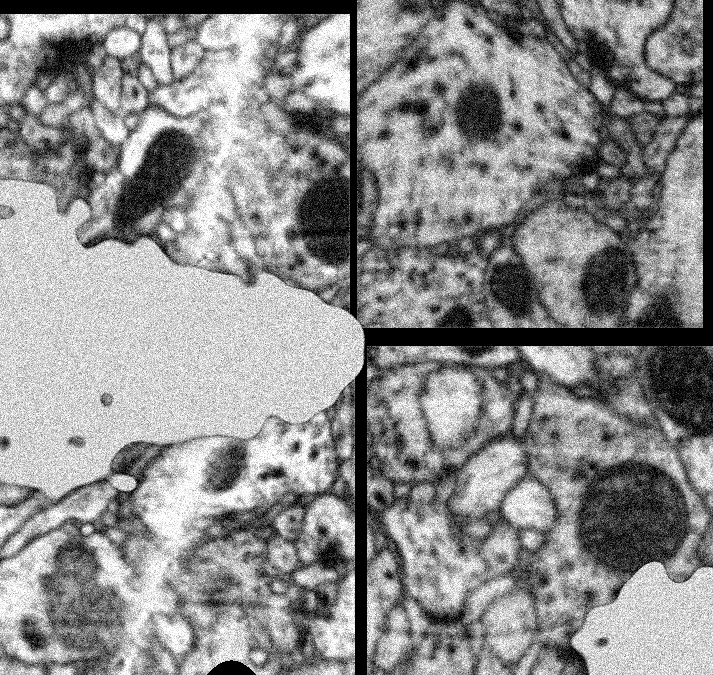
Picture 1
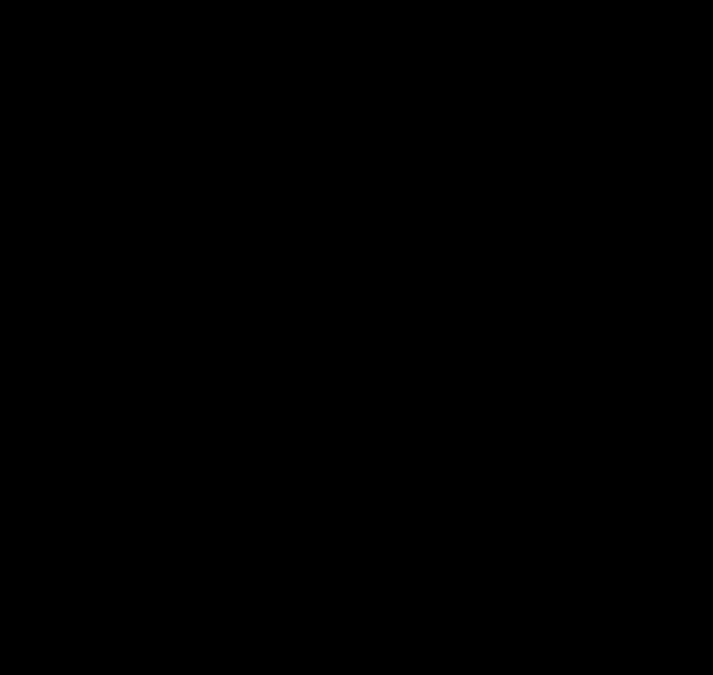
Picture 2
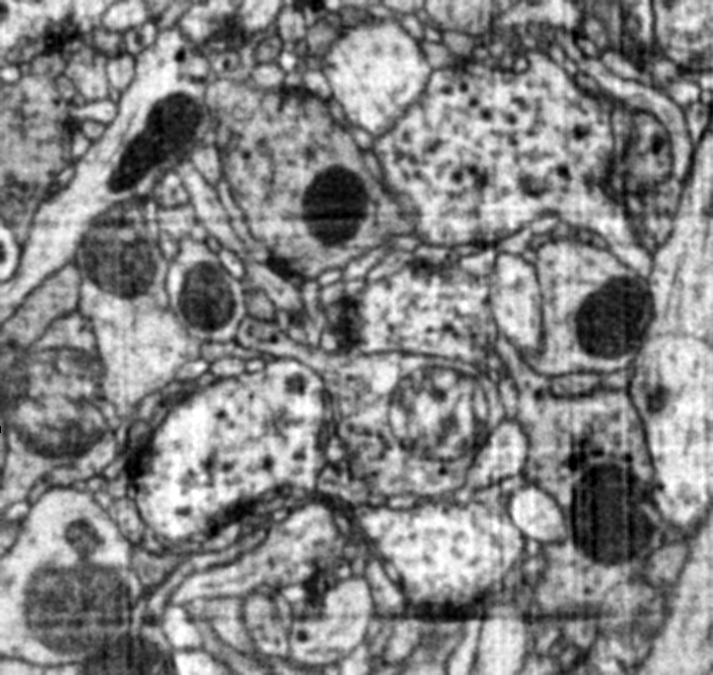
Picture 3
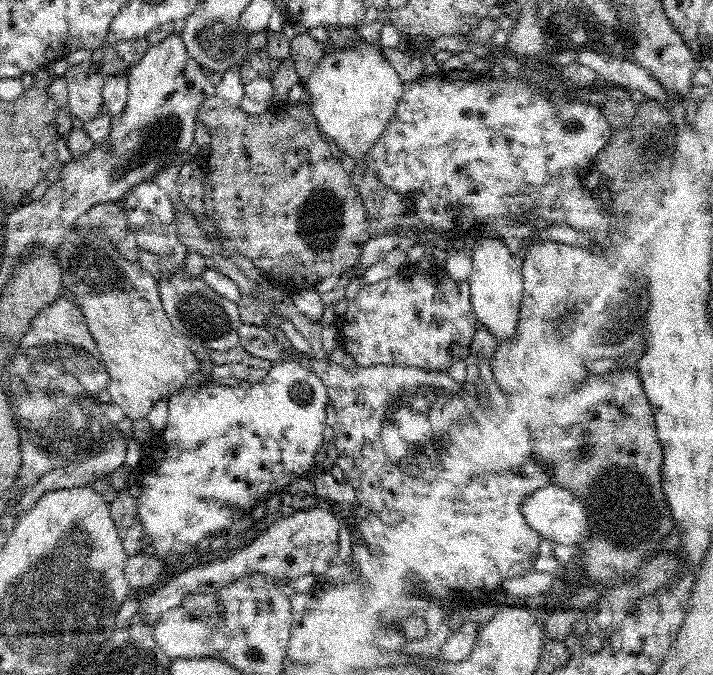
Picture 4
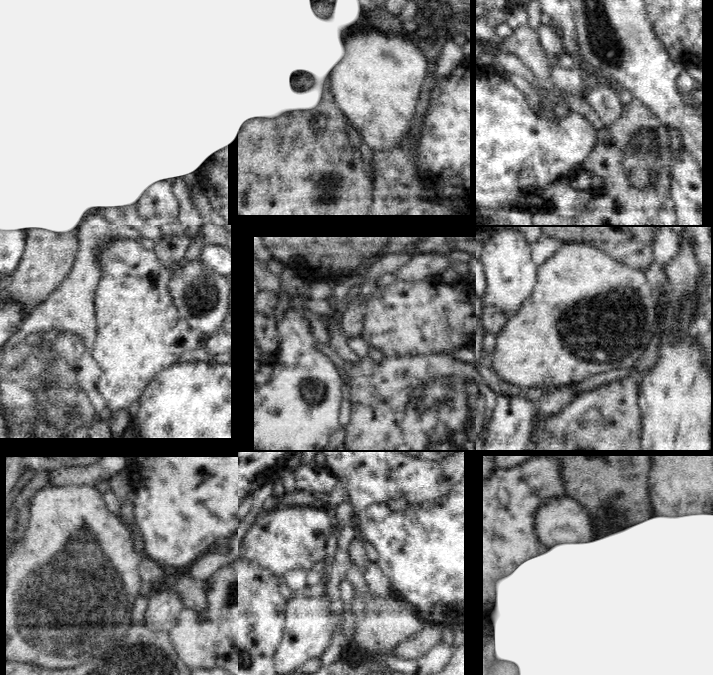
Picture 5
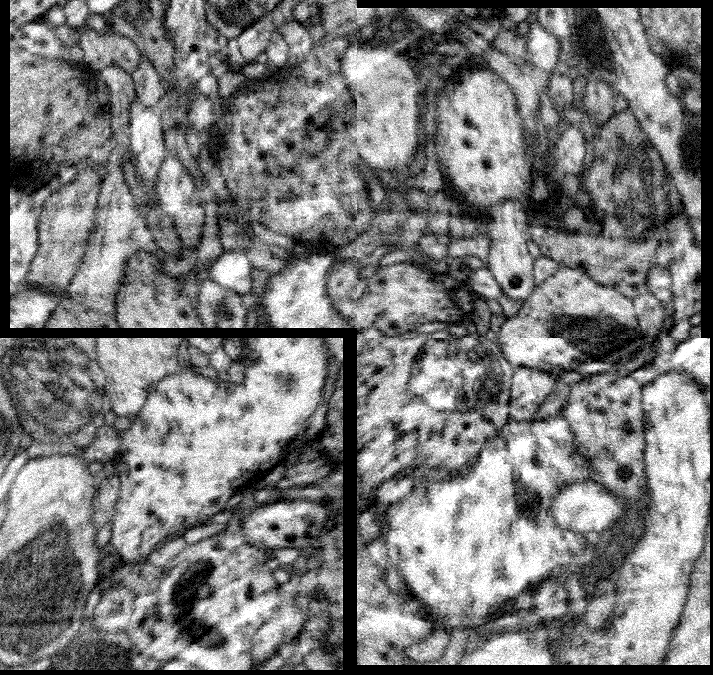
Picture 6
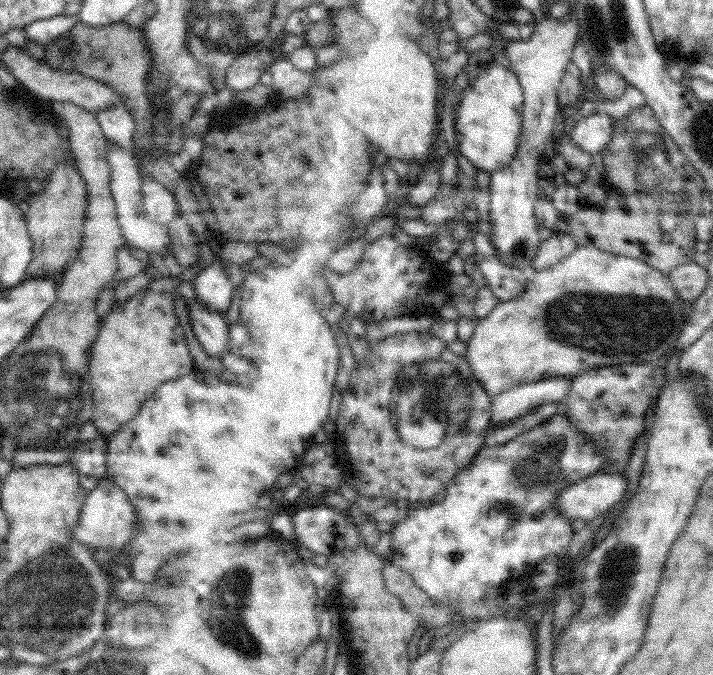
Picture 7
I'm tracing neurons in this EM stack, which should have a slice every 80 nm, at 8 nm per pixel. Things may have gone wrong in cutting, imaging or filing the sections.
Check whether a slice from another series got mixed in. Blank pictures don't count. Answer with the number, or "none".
none

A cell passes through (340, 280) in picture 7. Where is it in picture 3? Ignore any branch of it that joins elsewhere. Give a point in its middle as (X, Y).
(438, 311)

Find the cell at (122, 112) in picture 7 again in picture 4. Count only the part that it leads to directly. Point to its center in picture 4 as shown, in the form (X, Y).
(116, 92)

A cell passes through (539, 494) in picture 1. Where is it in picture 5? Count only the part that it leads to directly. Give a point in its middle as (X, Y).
(563, 525)

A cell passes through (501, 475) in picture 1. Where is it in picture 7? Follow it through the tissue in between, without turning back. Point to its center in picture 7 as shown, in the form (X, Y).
(518, 402)

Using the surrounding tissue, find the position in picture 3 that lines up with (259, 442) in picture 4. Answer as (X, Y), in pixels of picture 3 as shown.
(247, 439)

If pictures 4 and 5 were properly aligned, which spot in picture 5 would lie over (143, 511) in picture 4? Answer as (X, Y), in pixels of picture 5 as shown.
(145, 515)

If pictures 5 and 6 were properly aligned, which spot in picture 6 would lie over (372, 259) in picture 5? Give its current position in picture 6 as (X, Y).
(359, 252)

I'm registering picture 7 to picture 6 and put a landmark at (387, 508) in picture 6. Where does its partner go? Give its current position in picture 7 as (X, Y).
(383, 528)

